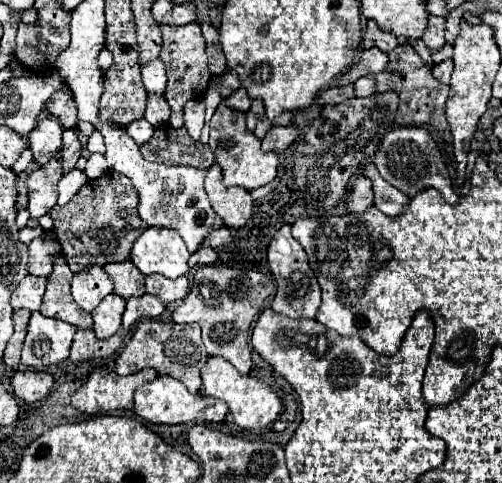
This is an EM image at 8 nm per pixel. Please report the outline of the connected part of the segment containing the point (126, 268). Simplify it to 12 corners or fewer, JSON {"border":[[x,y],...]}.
{"border":[[130,260],[106,264],[124,300],[146,294],[144,274]]}

